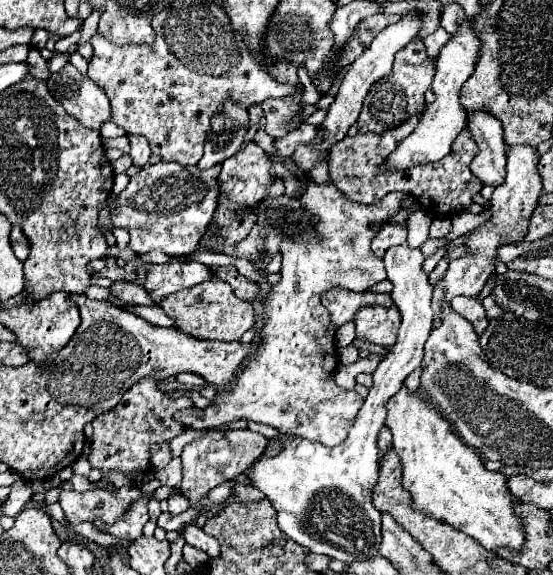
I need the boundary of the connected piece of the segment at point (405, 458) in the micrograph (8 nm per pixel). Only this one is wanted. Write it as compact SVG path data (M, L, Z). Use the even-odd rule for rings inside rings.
M401 386L401 390L389 398L385 408L387 428L393 434L393 450L403 464L403 486L407 486L407 490L413 494L415 510L451 524L455 530L471 536L487 550L497 550L501 546L519 550L525 542L525 532L521 520L513 512L515 502L507 488L507 478L503 478L501 472L485 470L479 454L451 430L451 424L433 406L429 406L421 396L411 394L407 386Z

